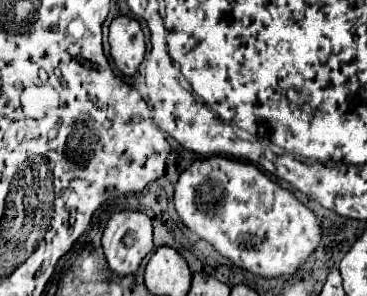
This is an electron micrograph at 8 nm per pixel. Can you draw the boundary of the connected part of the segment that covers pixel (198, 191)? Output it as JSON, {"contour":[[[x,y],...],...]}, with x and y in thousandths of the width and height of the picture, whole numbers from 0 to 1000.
{"contour":[[[602,524],[542,530],[488,591],[488,611],[477,618],[477,706],[493,747],[548,807],[569,814],[608,868],[629,875],[646,902],[711,936],[804,922],[875,814],[869,740],[798,652],[766,639],[695,557]]]}

